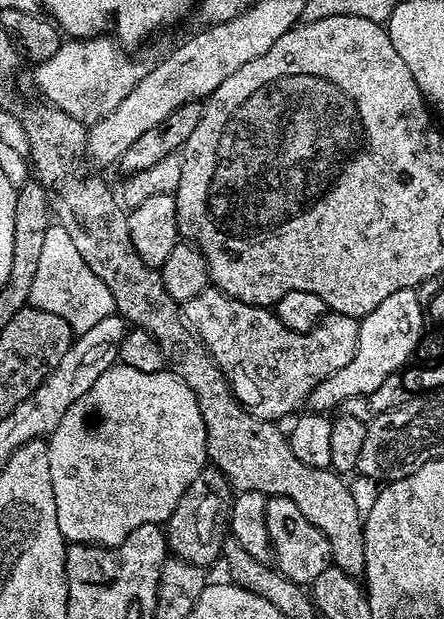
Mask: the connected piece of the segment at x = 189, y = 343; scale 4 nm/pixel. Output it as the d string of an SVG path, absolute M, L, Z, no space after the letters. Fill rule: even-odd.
M41 105L42 107L17 108L18 120L24 125L24 133L28 133L30 153L28 162L35 176L41 177L48 184L52 192L52 215L57 226L72 237L72 245L76 245L76 253L84 257L84 265L108 285L108 293L112 293L114 310L130 327L139 327L152 337L160 345L160 353L164 353L166 366L171 375L182 379L188 389L196 397L200 405L200 417L204 417L204 429L206 430L206 457L213 466L218 467L224 473L224 477L230 482L235 492L255 491L264 493L267 497L279 495L296 501L300 513L328 537L330 546L330 558L333 566L344 569L344 573L355 577L362 575L364 569L364 533L362 525L364 516L356 509L354 492L349 482L345 483L343 476L333 469L325 467L313 467L304 465L304 461L296 461L296 453L292 453L290 441L285 430L281 431L277 422L269 419L258 419L251 415L242 402L234 395L229 381L224 373L216 365L216 361L210 355L210 350L202 344L202 340L190 330L187 322L182 317L180 304L173 299L166 305L168 289L164 289L161 270L149 267L148 264L136 253L136 245L132 245L132 233L128 233L128 214L124 210L119 196L110 192L110 187L98 175L81 175L78 172L78 155L86 155L87 124L76 121L76 117L68 117L58 107Z

